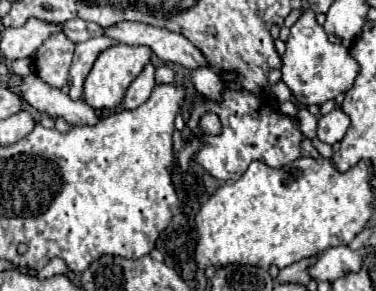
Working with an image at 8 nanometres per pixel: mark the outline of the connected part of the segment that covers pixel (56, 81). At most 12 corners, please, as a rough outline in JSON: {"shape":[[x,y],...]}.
{"shape":[[65,34],[47,38],[33,54],[37,76],[67,84],[73,48]]}

